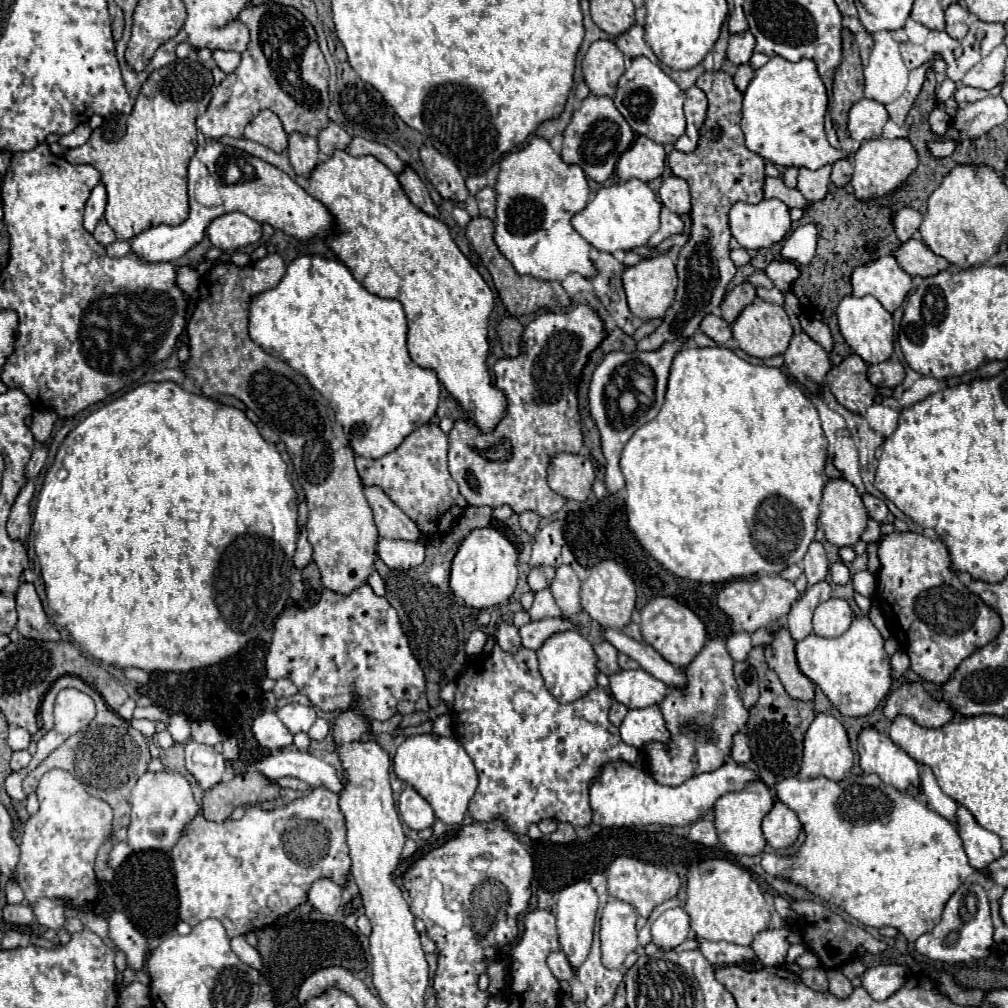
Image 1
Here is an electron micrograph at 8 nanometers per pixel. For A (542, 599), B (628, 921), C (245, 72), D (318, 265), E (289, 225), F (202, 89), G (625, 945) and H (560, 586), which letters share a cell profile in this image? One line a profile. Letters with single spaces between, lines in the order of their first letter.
A
B G
C
D
E
F
H

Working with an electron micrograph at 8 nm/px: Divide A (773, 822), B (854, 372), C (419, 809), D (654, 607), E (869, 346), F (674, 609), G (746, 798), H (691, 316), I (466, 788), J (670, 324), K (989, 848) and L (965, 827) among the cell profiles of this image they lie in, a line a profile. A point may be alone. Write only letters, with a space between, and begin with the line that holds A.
A
B
C
D F
E
G
H J
I
K L

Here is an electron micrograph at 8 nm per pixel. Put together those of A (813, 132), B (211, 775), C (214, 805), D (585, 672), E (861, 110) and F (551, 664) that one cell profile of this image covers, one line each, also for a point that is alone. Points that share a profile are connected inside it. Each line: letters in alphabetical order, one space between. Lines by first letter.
A
B
C
D F
E

